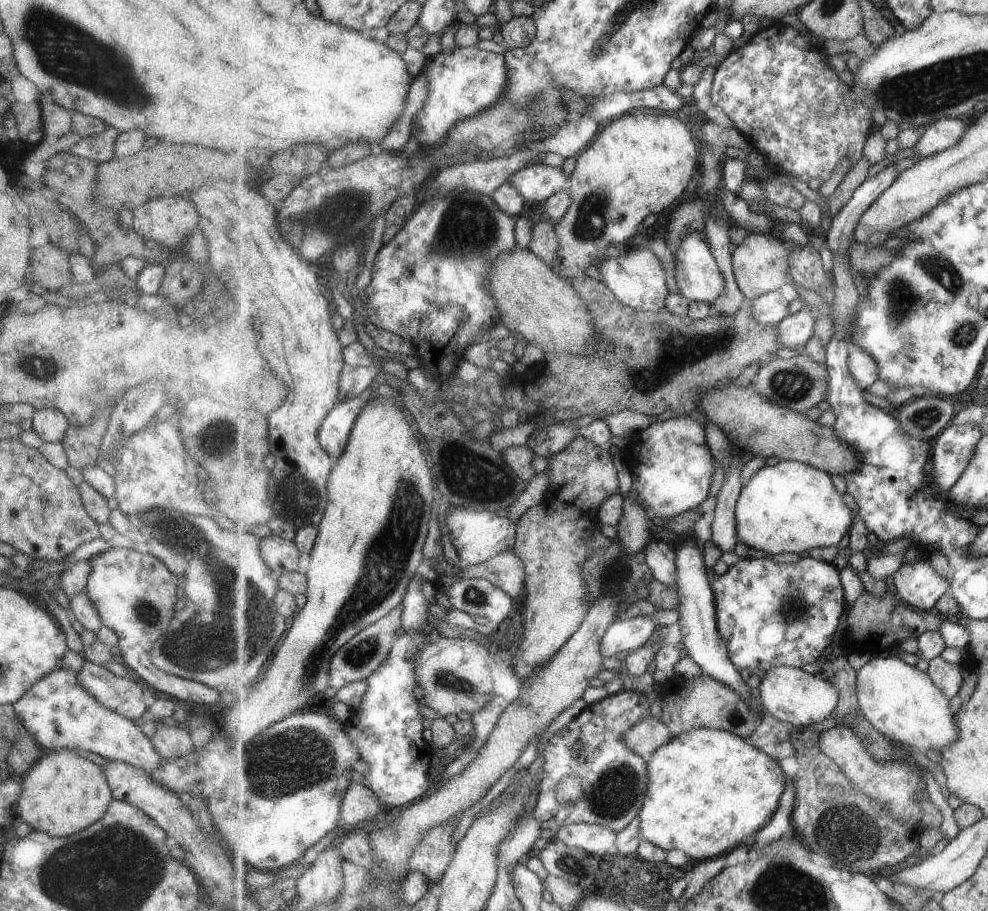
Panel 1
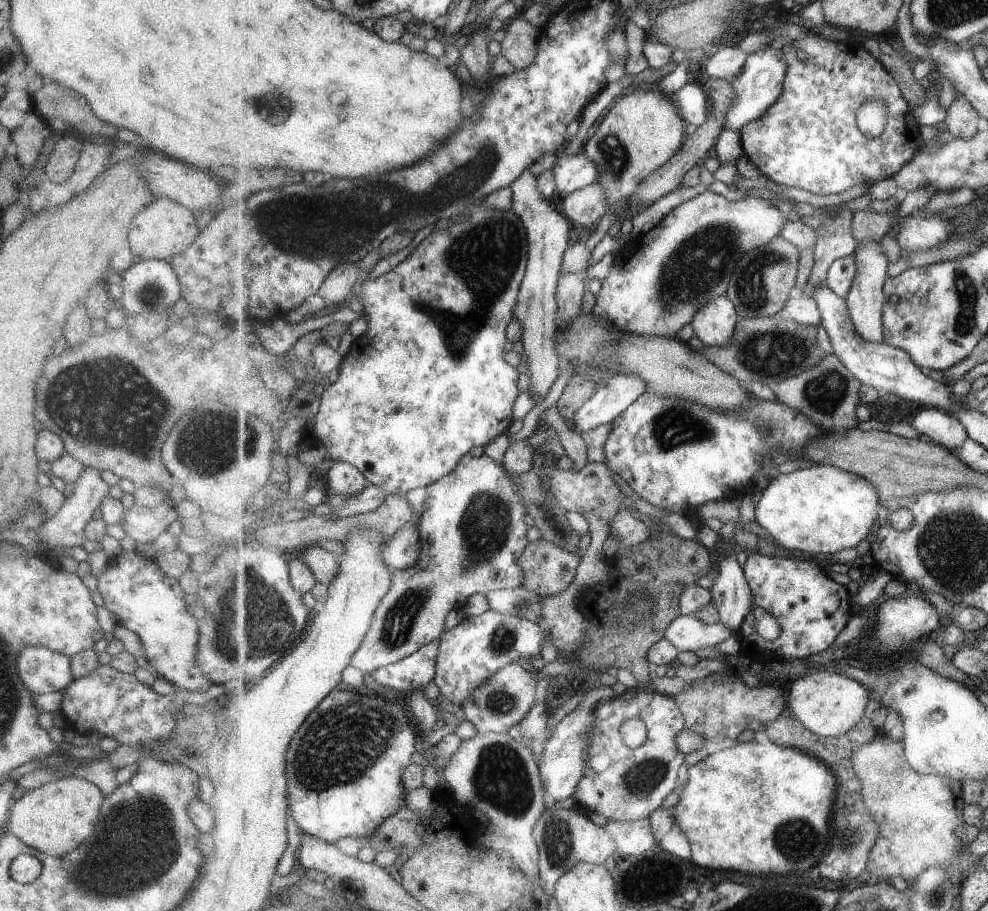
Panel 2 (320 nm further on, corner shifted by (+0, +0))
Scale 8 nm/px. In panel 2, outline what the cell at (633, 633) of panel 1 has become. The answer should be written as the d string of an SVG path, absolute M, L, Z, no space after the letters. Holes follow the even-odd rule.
M681 615L667 626L664 638L669 640L677 650L694 653L699 648L717 646L730 636L734 636L733 628L725 624L703 624L693 615Z

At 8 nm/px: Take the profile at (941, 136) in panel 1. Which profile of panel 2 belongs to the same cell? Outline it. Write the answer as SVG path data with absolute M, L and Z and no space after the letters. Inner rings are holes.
M846 206L817 207L811 216L802 216L800 220L817 230L817 242L815 242L812 275L808 278L805 287L795 292L795 294L805 294L806 296L813 297L817 286L827 285L827 272L831 269L833 262L854 254L860 242L855 240L853 228L851 228L853 226L853 212Z

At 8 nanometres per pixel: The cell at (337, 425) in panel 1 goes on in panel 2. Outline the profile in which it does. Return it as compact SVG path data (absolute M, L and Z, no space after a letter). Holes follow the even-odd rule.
M335 461L327 472L327 484L329 493L357 496L365 486L368 486L368 481L357 466Z

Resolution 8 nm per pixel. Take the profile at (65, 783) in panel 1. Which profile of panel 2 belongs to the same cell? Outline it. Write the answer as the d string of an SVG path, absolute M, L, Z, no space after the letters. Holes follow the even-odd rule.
M74 776L58 778L28 790L13 801L6 812L2 831L39 852L63 857L91 836L103 797L92 782Z

